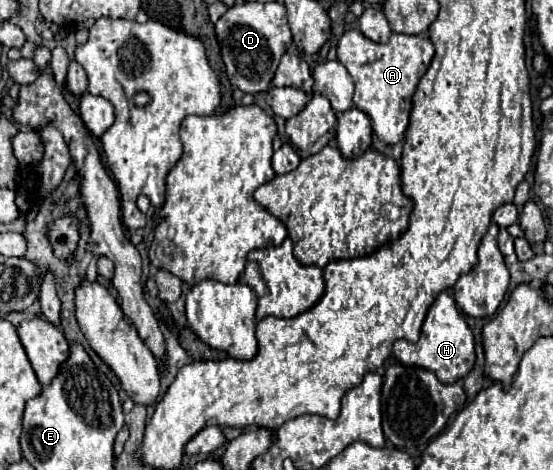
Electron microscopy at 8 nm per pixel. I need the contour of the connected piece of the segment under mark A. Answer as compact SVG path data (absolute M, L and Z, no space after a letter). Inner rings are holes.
M350 29L338 39L336 53L338 61L348 69L354 79L354 105L370 117L372 129L378 139L390 145L402 141L412 107L412 95L434 57L432 41L422 35L392 33L388 43L374 43L364 37L362 31Z

